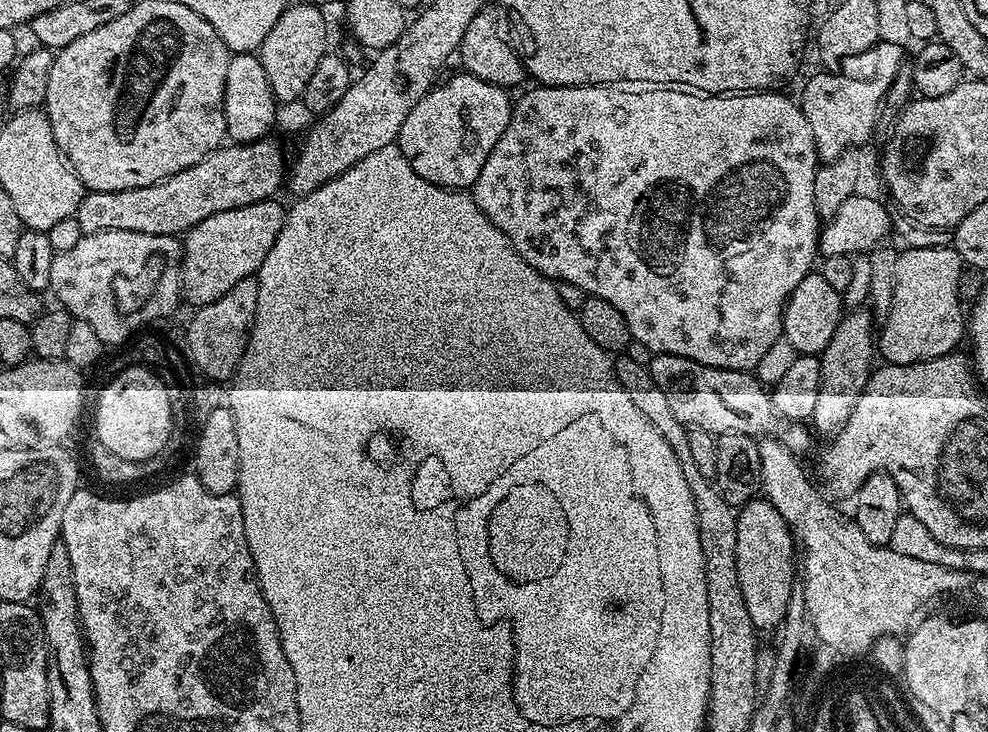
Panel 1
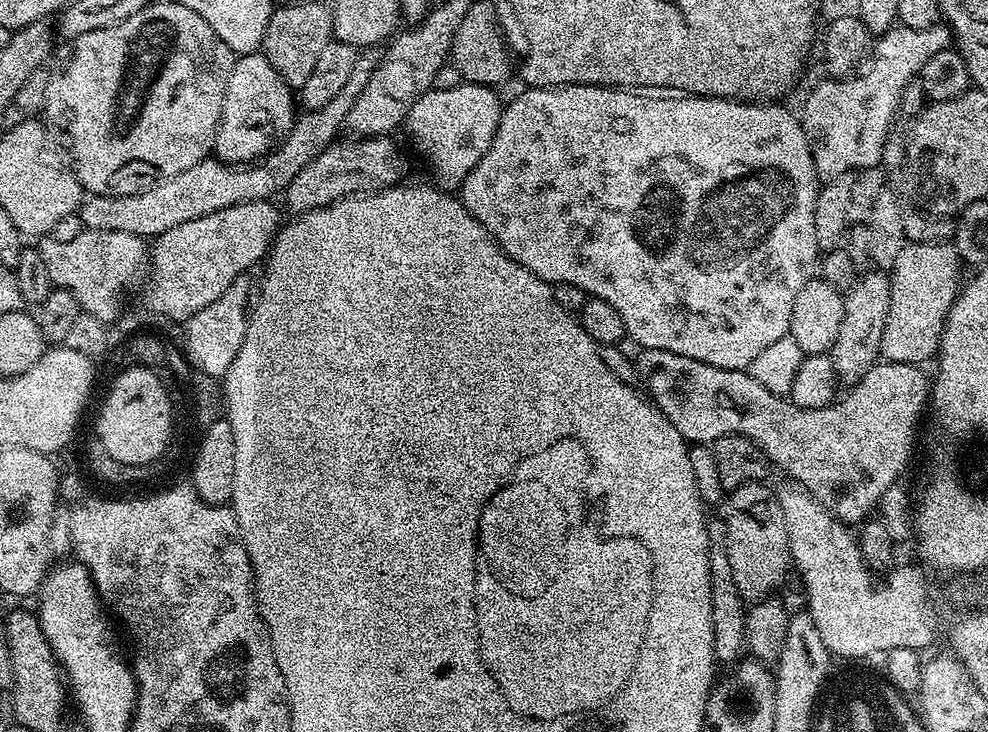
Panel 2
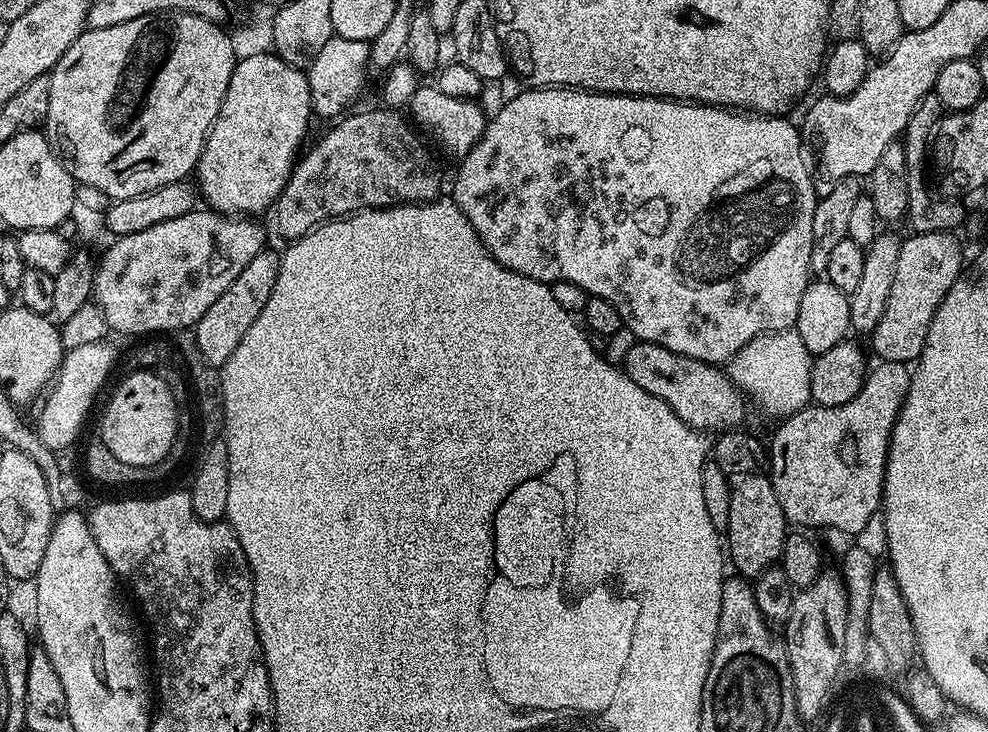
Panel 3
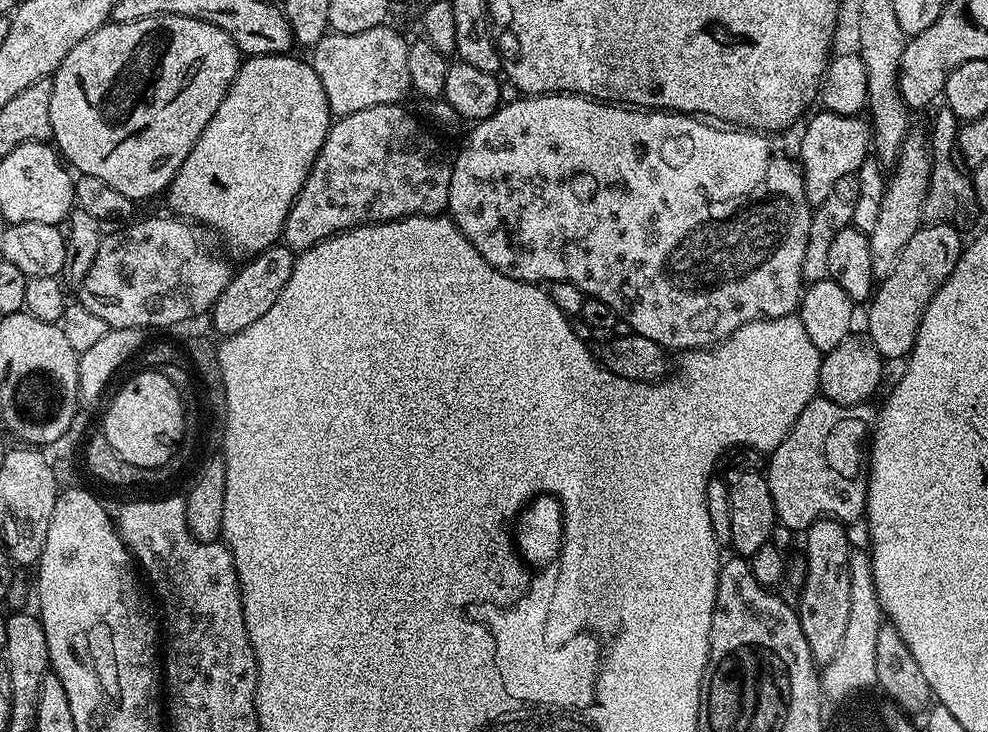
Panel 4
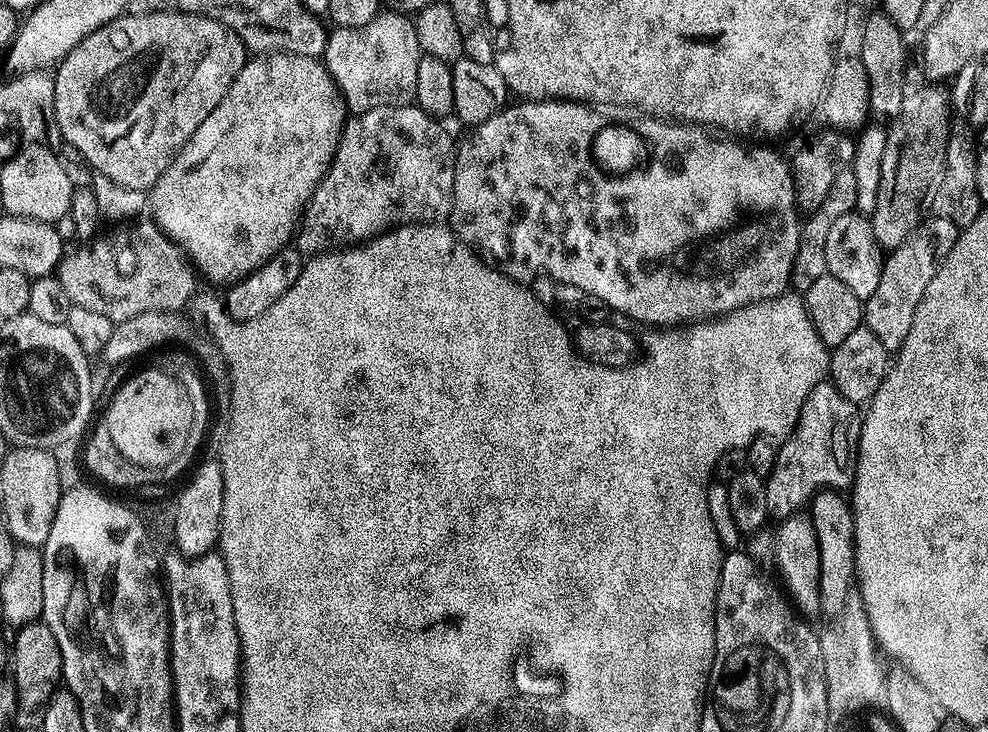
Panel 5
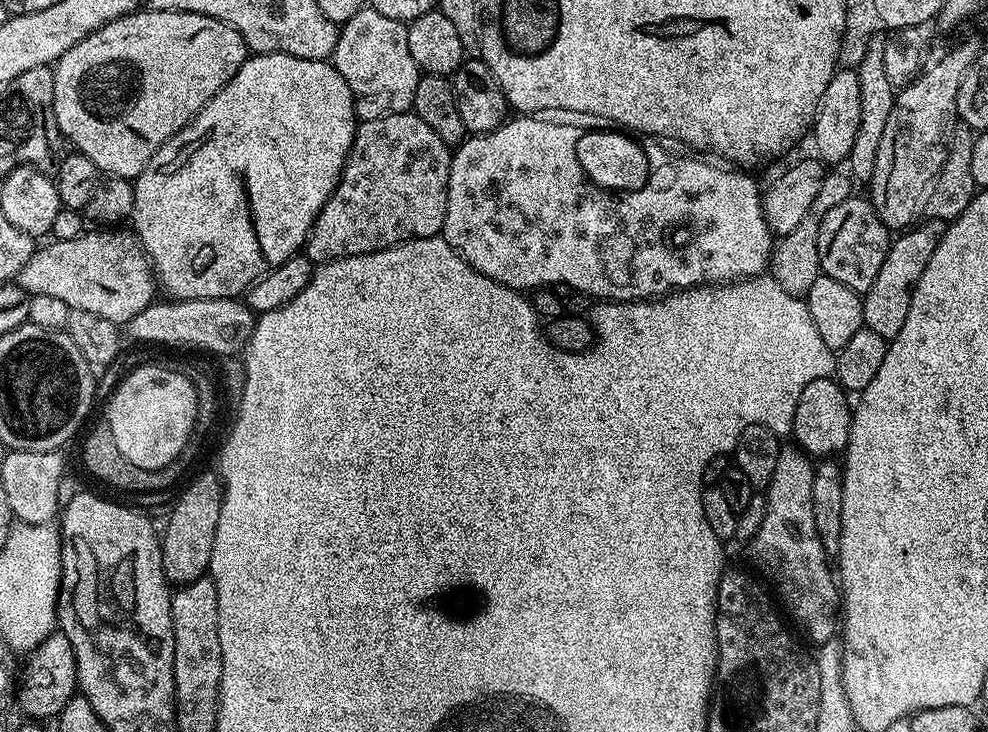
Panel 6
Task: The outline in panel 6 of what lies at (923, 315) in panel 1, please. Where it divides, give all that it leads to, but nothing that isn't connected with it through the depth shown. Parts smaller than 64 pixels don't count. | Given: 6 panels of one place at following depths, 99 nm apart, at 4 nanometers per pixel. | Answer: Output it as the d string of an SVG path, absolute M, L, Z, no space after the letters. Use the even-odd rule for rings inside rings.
M929 219L928 224L913 226L901 231L900 236L888 245L888 253L882 262L882 270L878 270L878 278L874 278L874 286L863 293L864 327L882 339L891 342L906 323L906 314L910 314L910 298L918 286L918 278L922 278L922 270L926 270L926 262L930 262L930 254L944 237L945 221Z

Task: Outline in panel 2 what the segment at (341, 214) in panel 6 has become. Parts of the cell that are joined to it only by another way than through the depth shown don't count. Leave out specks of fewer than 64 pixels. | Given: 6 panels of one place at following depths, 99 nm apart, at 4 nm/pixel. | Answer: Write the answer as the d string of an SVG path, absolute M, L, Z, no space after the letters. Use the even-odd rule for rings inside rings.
M391 135L362 136L341 139L332 144L310 166L299 172L298 178L290 182L286 189L288 208L292 214L318 210L322 206L330 206L347 196L359 196L370 192L381 192L384 188L395 188L404 177L404 156L398 145L392 141Z

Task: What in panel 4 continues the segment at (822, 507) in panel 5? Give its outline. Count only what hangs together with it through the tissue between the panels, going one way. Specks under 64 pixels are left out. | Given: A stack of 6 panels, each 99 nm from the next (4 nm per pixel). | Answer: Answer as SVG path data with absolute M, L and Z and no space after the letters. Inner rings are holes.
M825 518L815 520L812 525L803 533L804 556L808 559L808 569L804 572L804 589L800 592L800 625L802 634L806 634L806 642L810 642L812 657L816 659L817 665L825 666L838 653L842 645L842 636L846 631L846 622L849 621L850 609L850 556L853 552L853 545L848 545L849 529L841 524L839 520Z

